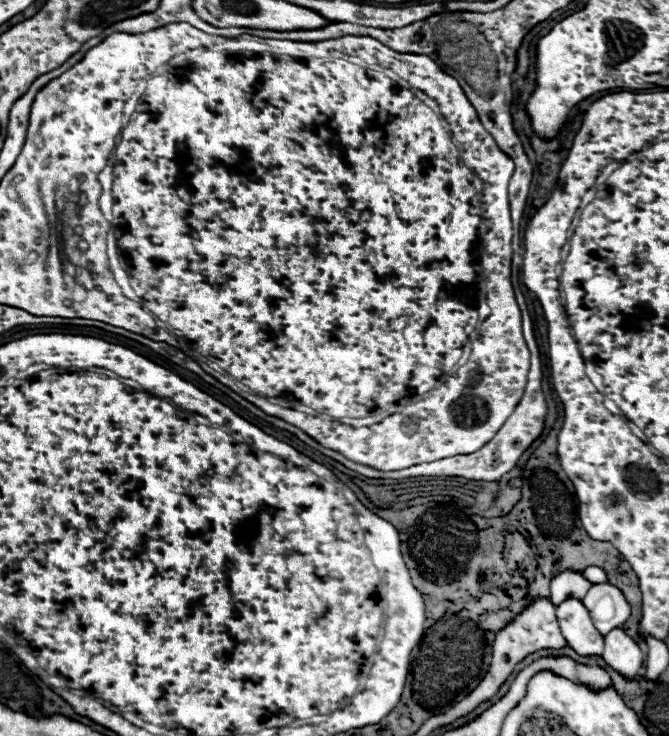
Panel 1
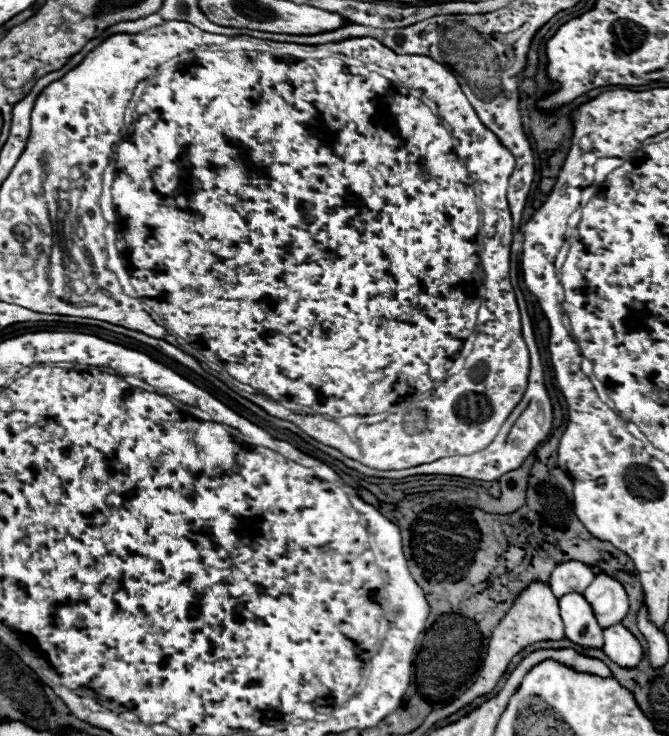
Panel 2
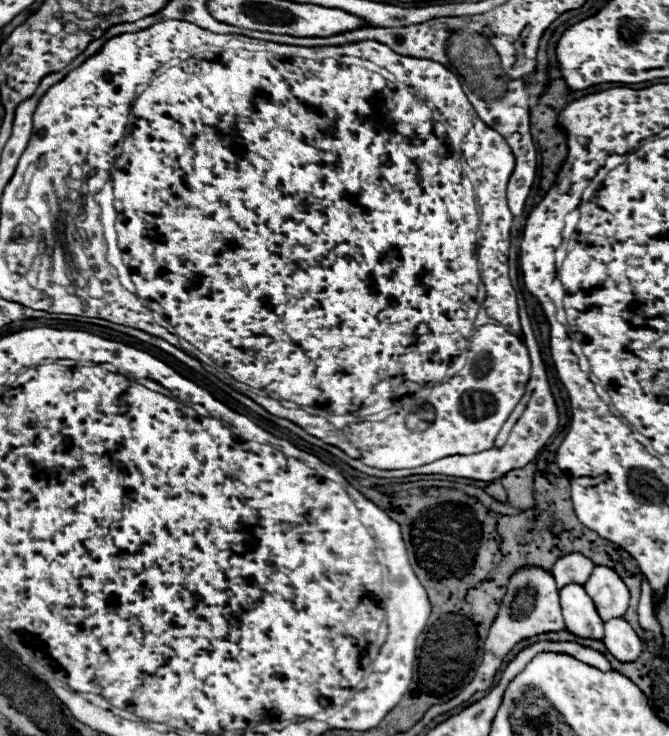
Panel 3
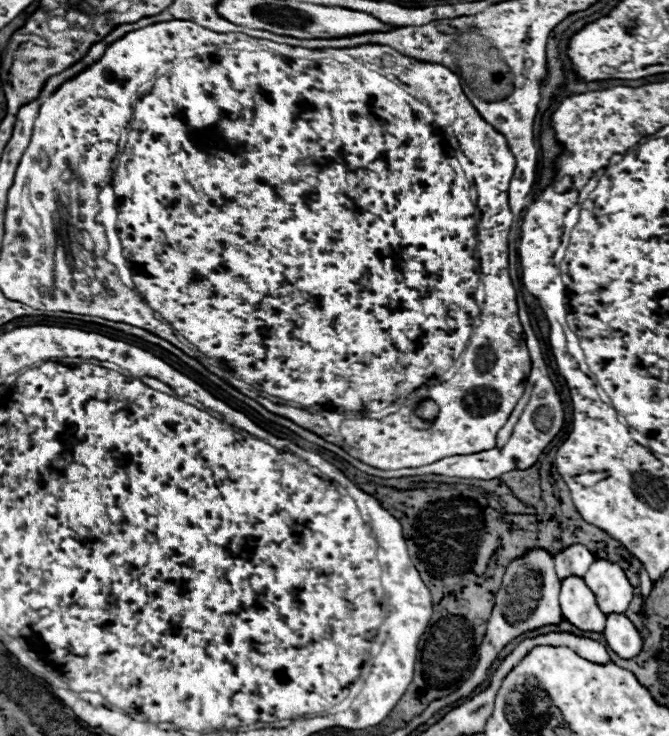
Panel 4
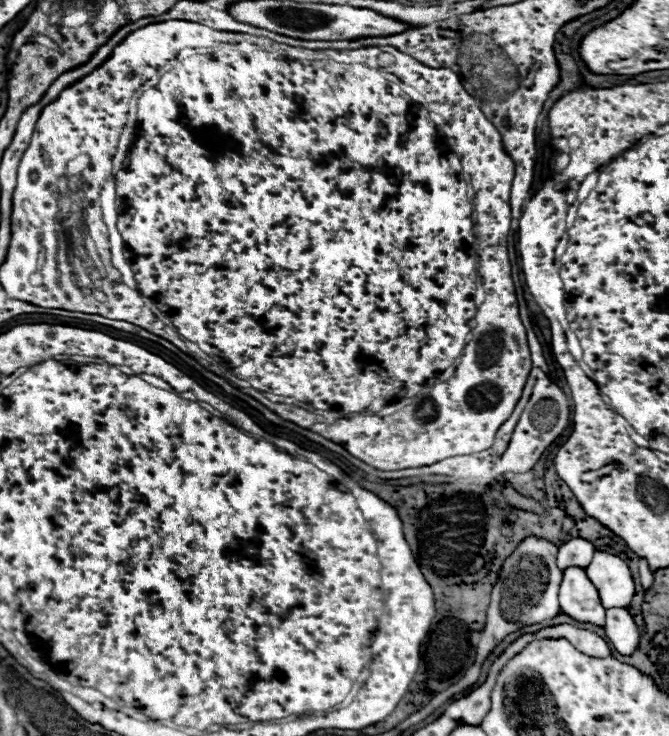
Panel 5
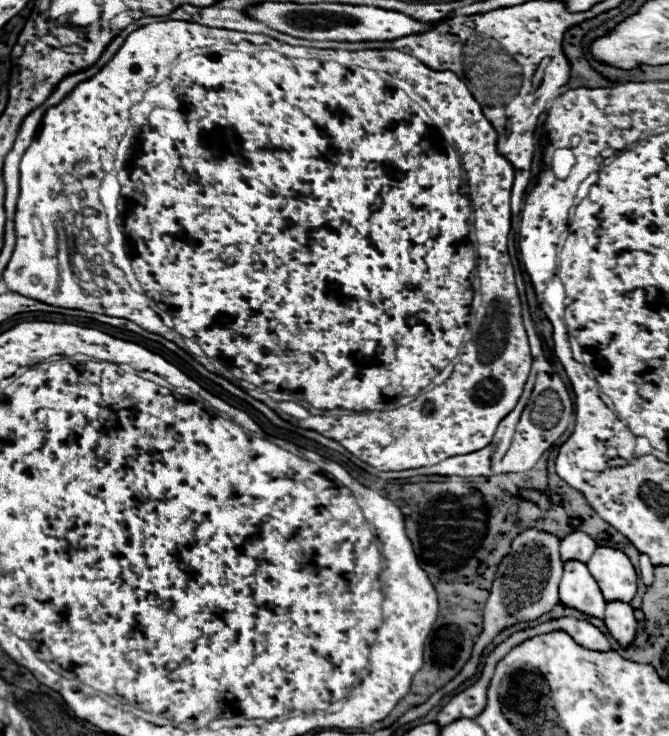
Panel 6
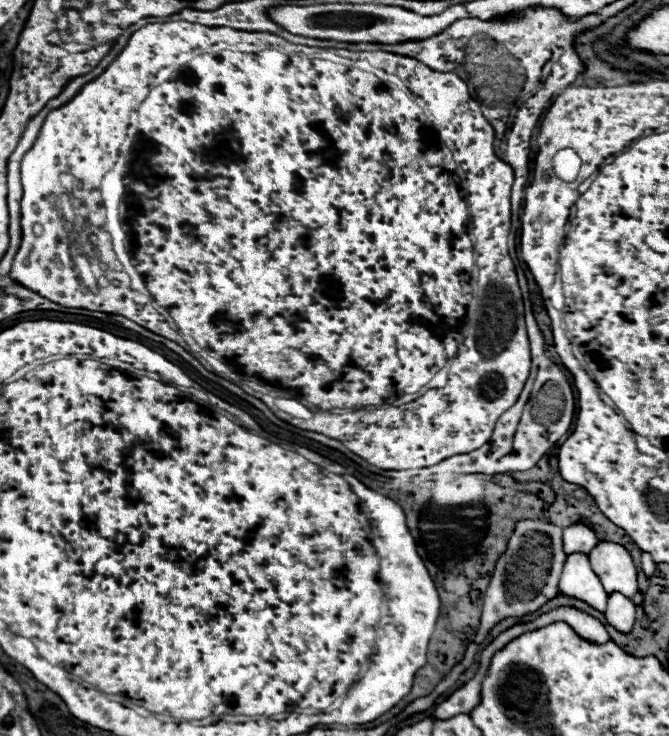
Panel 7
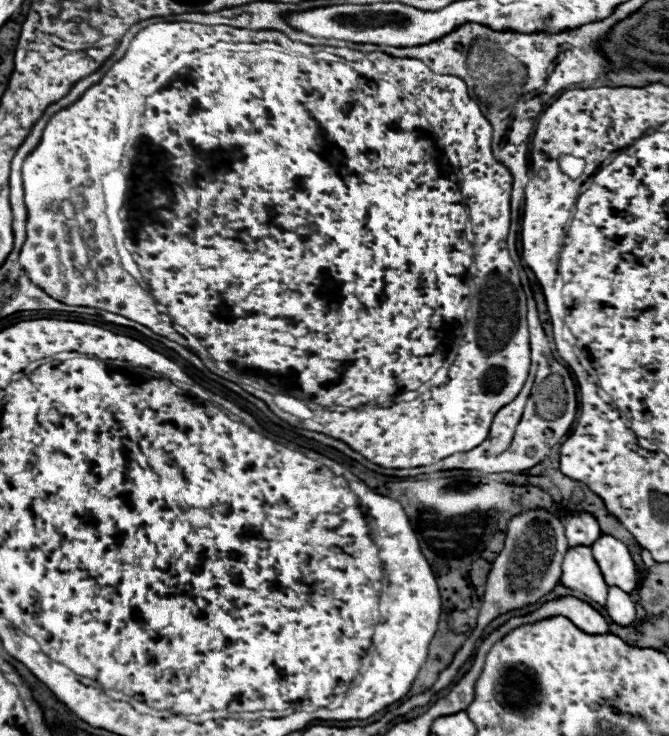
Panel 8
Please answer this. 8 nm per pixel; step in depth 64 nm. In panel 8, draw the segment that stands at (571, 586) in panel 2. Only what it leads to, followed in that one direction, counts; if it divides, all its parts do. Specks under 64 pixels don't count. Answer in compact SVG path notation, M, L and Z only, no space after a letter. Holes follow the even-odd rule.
M580 512L570 516L568 520L564 520L564 526L570 546L578 546L578 544L590 546L600 536L600 526L590 512Z

